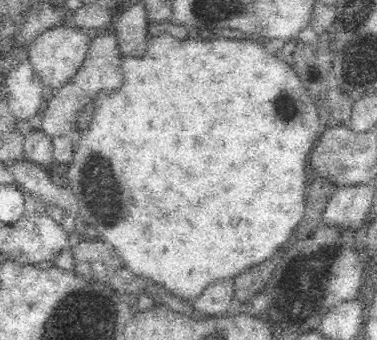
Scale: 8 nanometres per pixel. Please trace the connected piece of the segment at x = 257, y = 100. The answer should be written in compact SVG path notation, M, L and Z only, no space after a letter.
M162 33L158 37L148 37L141 58L122 57L118 70L118 88L112 95L100 96L95 101L89 133L80 137L79 145L74 151L69 189L76 198L79 215L88 225L95 227L99 240L113 247L125 275L143 277L146 281L163 285L163 294L188 300L199 295L205 285L217 279L231 279L243 273L249 265L261 263L263 259L274 256L279 245L287 245L293 237L291 229L300 223L304 214L303 185L306 183L303 167L307 166L308 155L312 150L311 143L314 144L318 140L326 124L319 107L310 99L308 90L293 67L281 61L279 57L272 57L265 47L254 41L224 38L179 41Z

